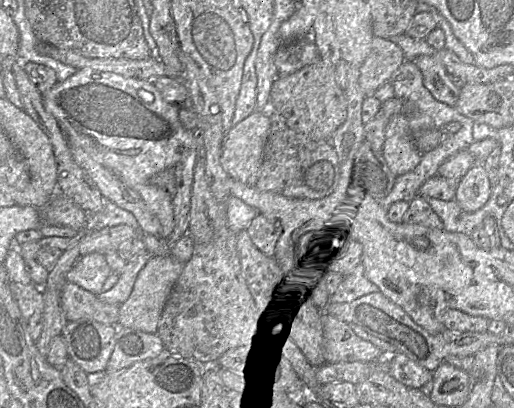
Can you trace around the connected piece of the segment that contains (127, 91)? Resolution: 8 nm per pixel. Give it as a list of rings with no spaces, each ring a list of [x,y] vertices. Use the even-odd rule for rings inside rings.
[[[90,68],[77,70],[77,73],[75,73],[73,76],[66,79],[62,83],[58,83],[46,94],[42,95],[42,99],[45,109],[56,119],[60,129],[64,133],[65,137],[68,139],[69,144],[73,146],[78,146],[86,151],[94,160],[109,169],[116,176],[118,176],[126,185],[128,185],[141,195],[150,212],[158,218],[161,224],[161,238],[168,242],[168,238],[174,230],[173,196],[166,190],[156,185],[153,185],[150,180],[155,174],[168,168],[174,168],[176,164],[182,159],[182,157],[185,156],[186,152],[188,152],[194,146],[199,147],[198,158],[201,156],[201,147],[196,141],[193,132],[183,128],[179,120],[180,107],[167,103],[163,99],[160,92],[156,89],[152,81],[124,77],[120,74],[112,72],[95,71]]]

